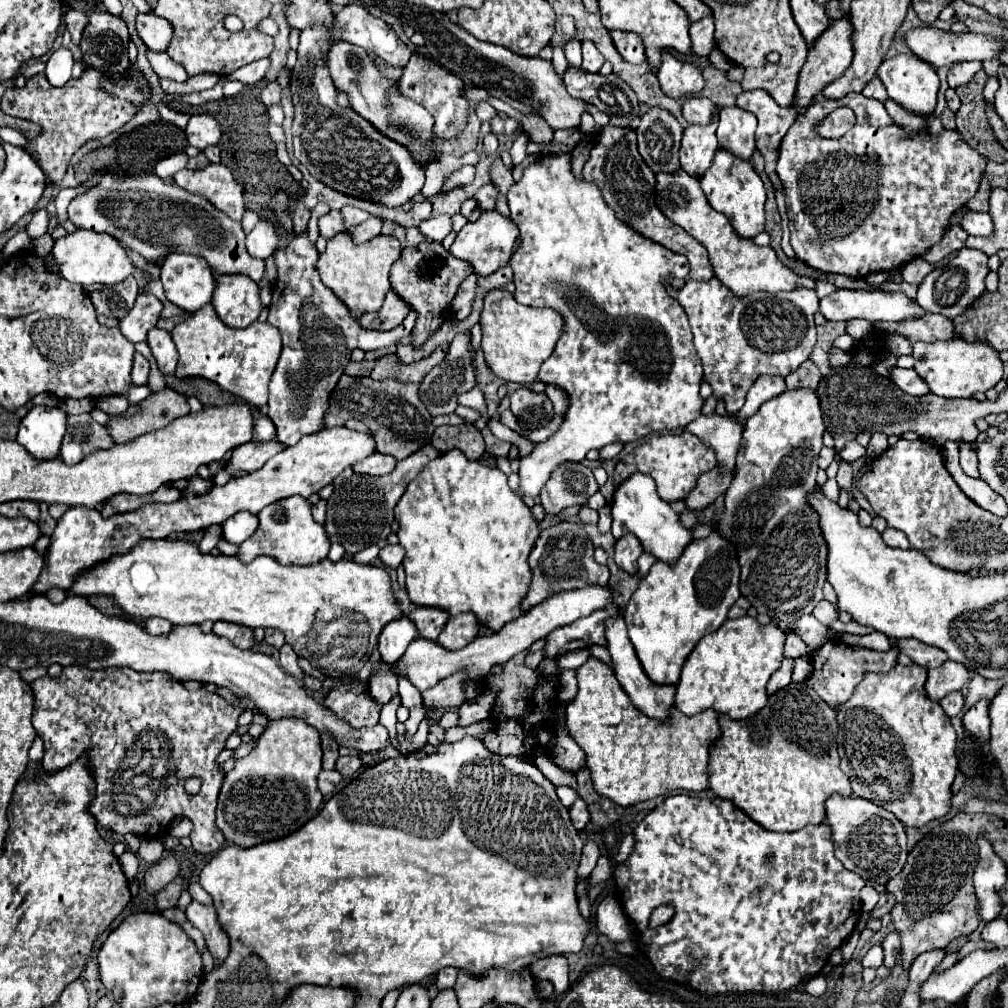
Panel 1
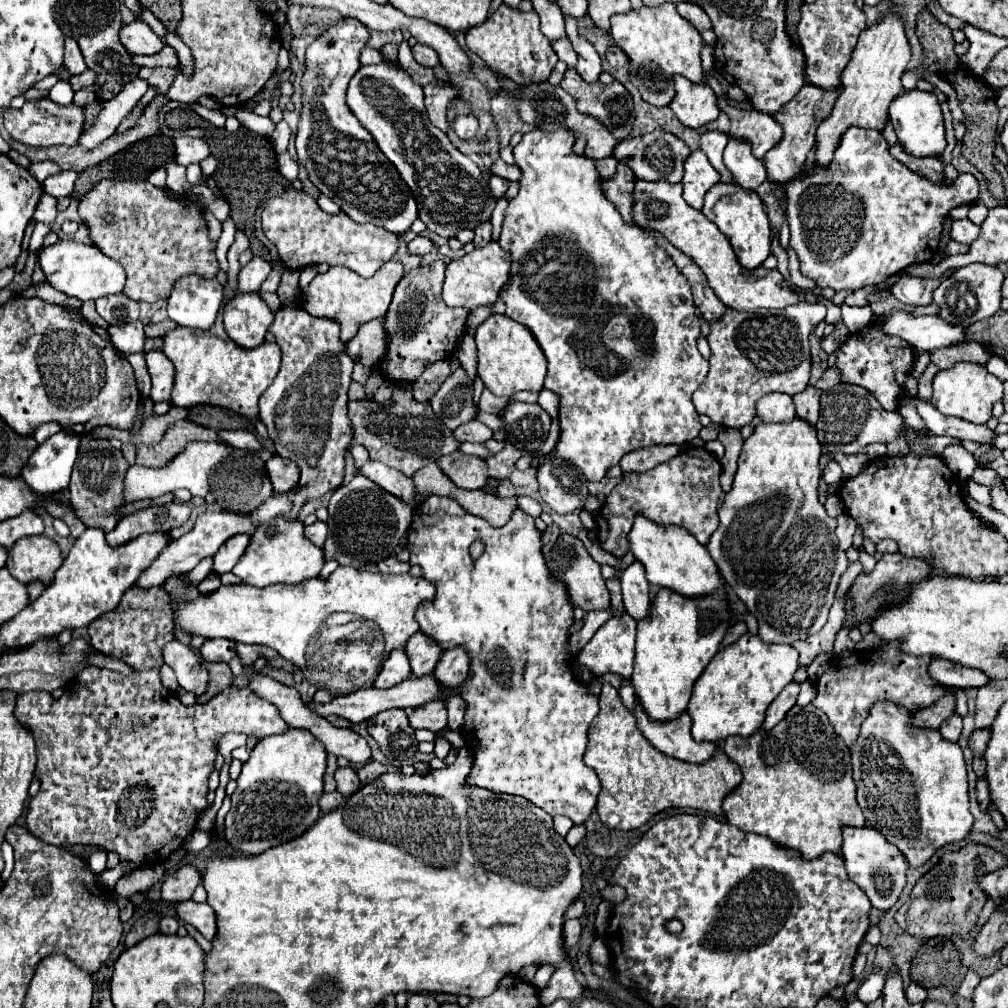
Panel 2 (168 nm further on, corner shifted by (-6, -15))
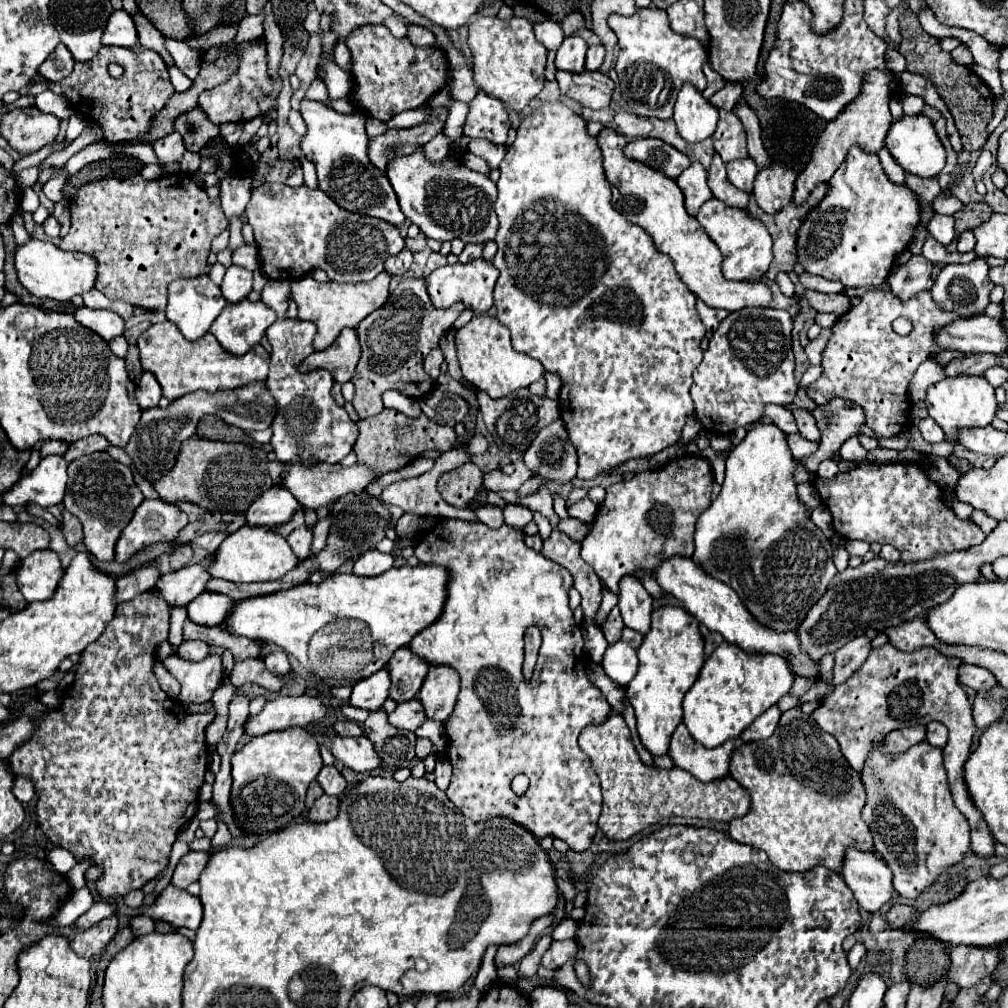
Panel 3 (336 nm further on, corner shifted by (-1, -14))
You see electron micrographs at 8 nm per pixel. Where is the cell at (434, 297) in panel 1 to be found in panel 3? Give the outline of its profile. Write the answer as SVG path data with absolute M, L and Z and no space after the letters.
M403 278L397 284L385 306L357 326L363 354L351 382L355 384L353 406L359 418L375 416L383 410L381 394L385 390L399 390L405 396L421 398L433 388L433 380L423 370L423 360L439 346L439 338L453 326L463 310L465 308L437 310L427 294L427 278Z

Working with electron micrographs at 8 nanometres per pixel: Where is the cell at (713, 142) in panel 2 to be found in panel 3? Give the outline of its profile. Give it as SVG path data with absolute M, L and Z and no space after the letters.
M713 154L713 162L711 162L711 168L709 168L707 184L709 184L711 192L713 192L713 196L723 200L727 206L747 208L749 194L743 194L743 190L735 190L735 186L731 186L731 182L727 180L727 174L725 174L725 164L719 158L719 154Z

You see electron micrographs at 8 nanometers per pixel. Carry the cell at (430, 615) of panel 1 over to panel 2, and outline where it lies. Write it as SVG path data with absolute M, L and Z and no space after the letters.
M416 633L408 639L406 643L406 655L410 659L410 667L412 667L412 675L414 677L424 677L430 675L440 659L440 647L426 637L424 633Z

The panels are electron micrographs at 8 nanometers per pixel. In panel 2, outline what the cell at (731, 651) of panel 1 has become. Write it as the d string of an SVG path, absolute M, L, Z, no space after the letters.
M744 633L736 643L722 647L694 683L688 713L694 721L694 741L724 741L730 735L748 737L760 729L768 705L792 683L798 669L798 651L792 645L764 643L758 635Z

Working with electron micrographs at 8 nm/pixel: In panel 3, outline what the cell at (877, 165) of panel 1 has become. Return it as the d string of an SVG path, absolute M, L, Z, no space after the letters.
M851 146L845 162L837 168L837 172L827 182L827 186L829 188L825 198L809 210L809 214L799 226L797 262L809 274L821 276L825 280L839 280L845 288L881 286L889 276L897 256L909 248L915 228L919 226L919 212L921 212L919 196L913 194L913 190L909 190L907 186L891 182L879 162L879 156L869 154L859 146Z

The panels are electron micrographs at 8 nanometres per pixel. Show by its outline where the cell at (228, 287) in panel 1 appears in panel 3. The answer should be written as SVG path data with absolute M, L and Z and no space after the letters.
M243 300L239 304L227 304L219 318L215 318L209 332L215 334L227 352L241 356L261 342L265 330L275 322L275 318L277 314L261 300Z

